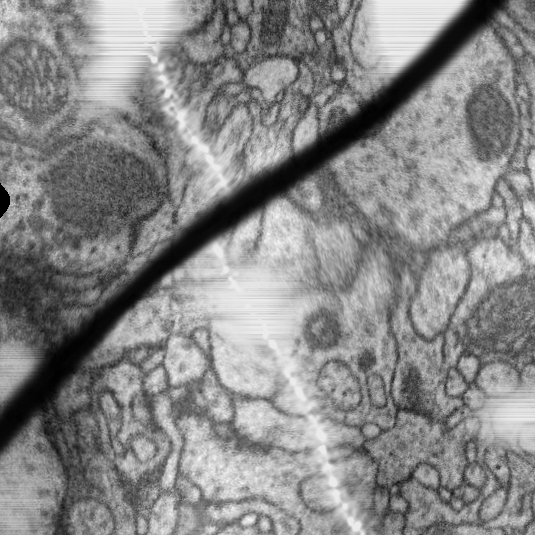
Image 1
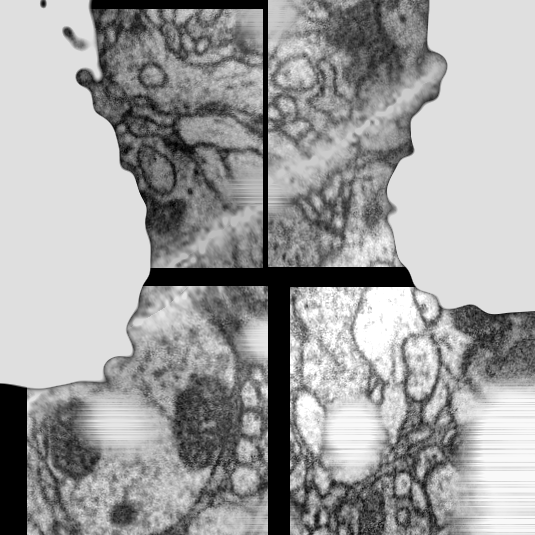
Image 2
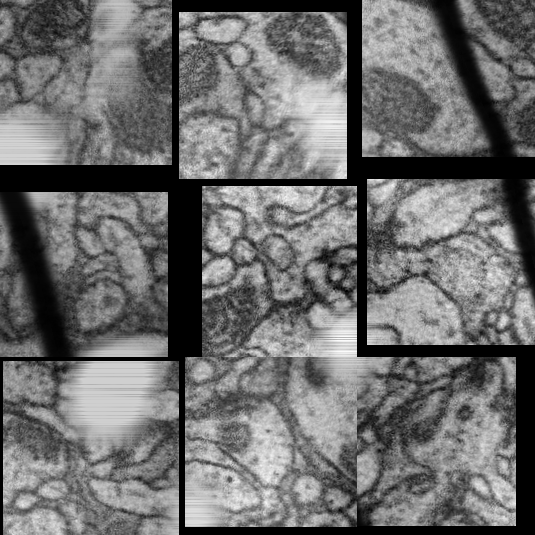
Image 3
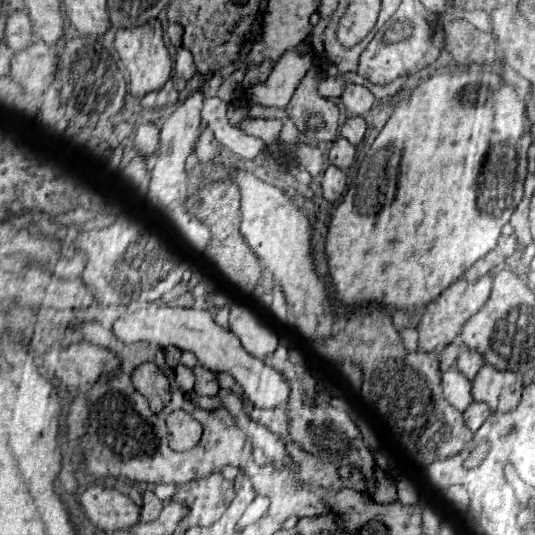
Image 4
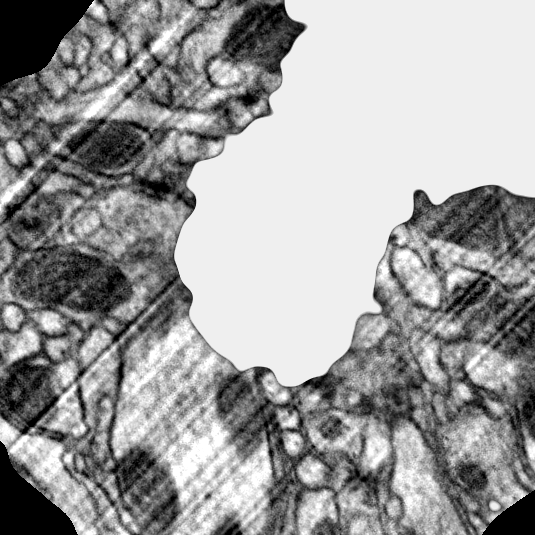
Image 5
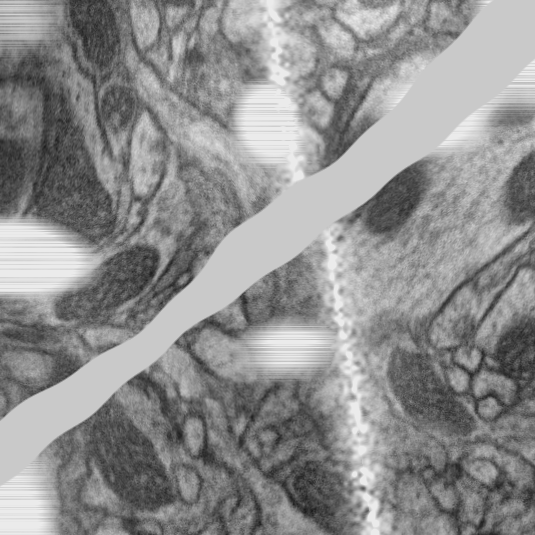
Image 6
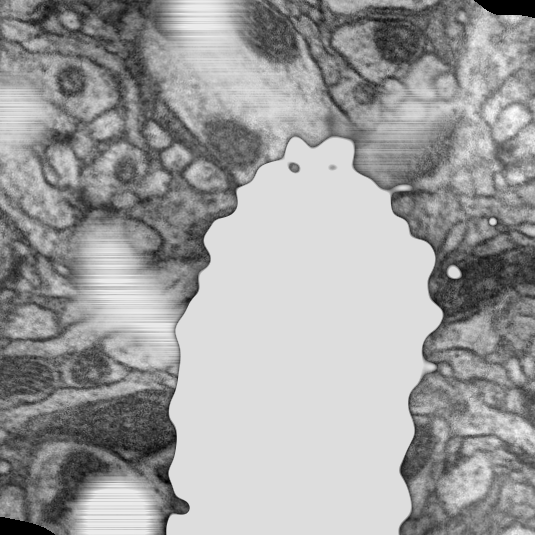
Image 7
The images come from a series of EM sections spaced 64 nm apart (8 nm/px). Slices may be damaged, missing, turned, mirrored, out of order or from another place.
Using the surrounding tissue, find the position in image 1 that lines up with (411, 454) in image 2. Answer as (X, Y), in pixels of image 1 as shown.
(223, 64)

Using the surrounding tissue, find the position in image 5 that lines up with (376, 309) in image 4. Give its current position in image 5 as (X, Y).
(158, 325)

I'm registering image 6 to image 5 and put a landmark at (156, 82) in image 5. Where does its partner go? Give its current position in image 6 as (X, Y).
(243, 520)

